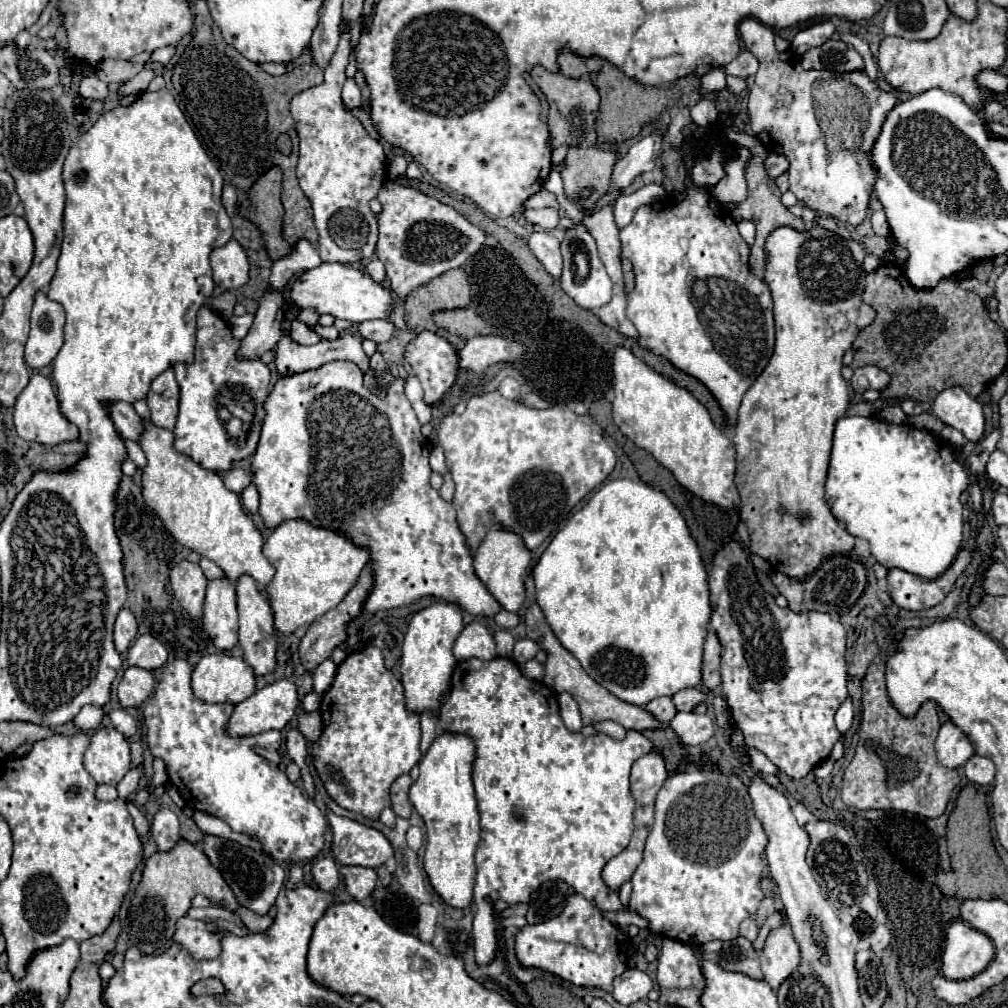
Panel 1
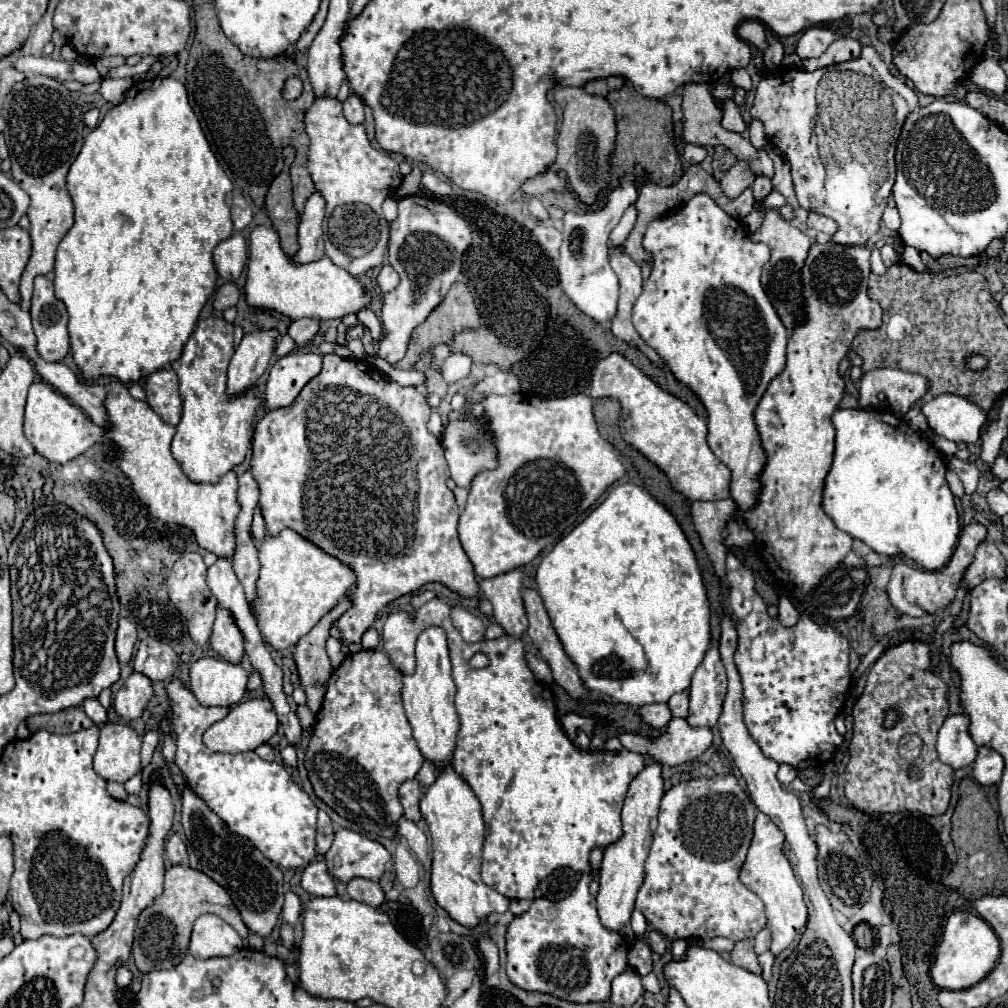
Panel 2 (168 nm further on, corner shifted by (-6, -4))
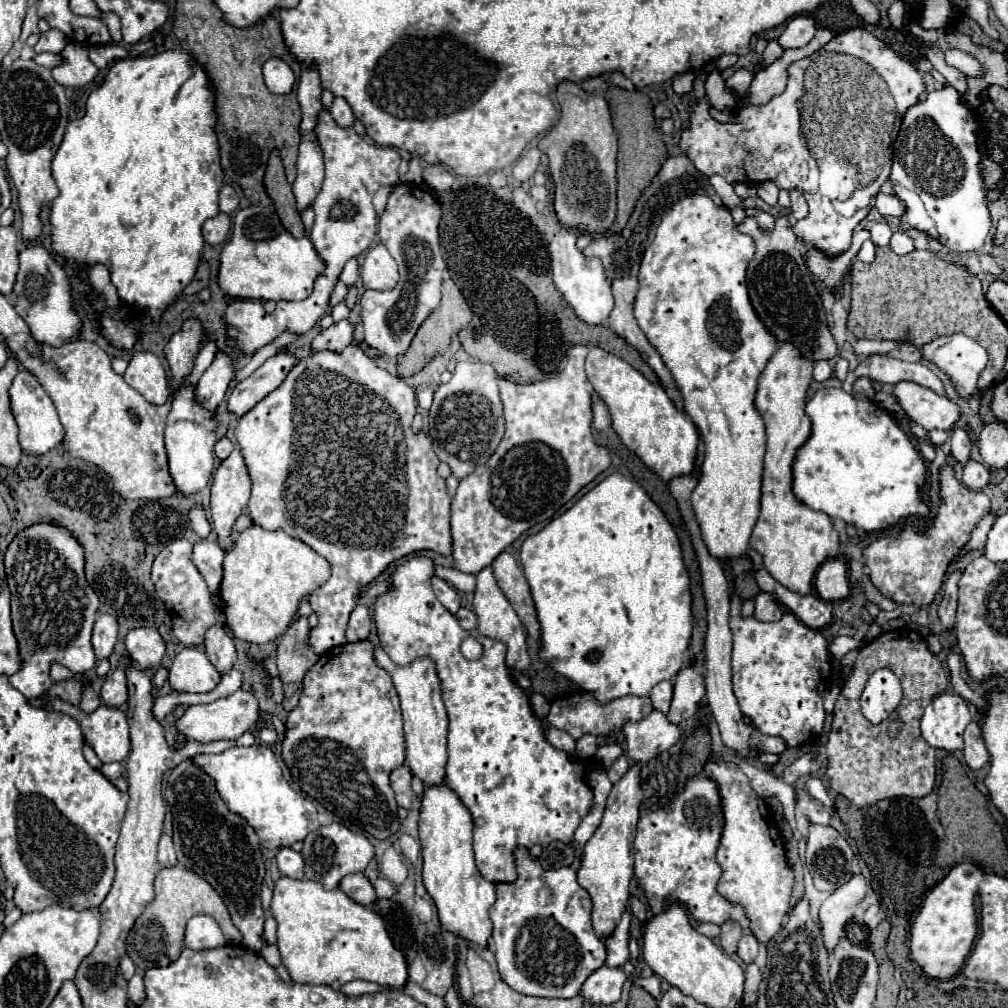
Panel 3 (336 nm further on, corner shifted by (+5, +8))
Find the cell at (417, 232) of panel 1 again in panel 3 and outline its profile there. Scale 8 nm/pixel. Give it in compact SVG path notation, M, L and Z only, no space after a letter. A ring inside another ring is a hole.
M398 184L392 190L388 206L380 216L378 234L382 244L400 266L400 282L390 292L364 292L360 304L364 342L370 348L376 348L384 358L398 358L400 354L404 354L422 322L440 304L444 268L444 258L438 244L440 218L442 210L438 202L428 192L412 188L408 184Z

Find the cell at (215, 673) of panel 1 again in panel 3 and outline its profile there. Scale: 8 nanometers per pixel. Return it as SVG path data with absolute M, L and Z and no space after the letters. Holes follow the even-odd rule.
M184 648L168 672L168 684L176 692L210 692L218 682L220 674L198 648Z

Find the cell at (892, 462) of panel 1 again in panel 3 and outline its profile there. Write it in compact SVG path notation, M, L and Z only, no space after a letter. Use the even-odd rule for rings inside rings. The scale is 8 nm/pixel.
M842 388L816 390L816 394L806 402L804 410L810 418L810 436L796 450L792 464L792 490L802 504L810 506L812 510L822 510L830 518L840 518L846 524L854 524L864 532L882 530L908 516L926 518L930 514L920 496L926 476L924 460L918 448L912 444L908 432L898 428L888 412L870 400L854 398Z

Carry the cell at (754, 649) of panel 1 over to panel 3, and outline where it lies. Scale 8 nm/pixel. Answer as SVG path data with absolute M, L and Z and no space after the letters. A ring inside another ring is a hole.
M732 598L730 610L730 628L734 634L734 650L732 650L732 682L734 692L740 704L742 714L750 716L754 726L768 736L780 736L786 740L786 746L800 746L814 740L824 726L824 708L822 708L822 676L820 668L830 660L828 644L820 630L812 630L804 626L794 614L784 614L778 622L758 622L756 618L740 616L742 600Z

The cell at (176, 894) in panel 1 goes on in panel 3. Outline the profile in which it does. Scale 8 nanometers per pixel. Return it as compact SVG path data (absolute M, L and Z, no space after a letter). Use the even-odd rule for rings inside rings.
M172 866L172 868L162 868L158 872L154 888L156 888L156 900L136 920L132 932L128 934L128 942L126 942L128 956L134 960L136 968L148 970L148 968L172 964L182 952L186 922L196 914L212 916L220 924L228 944L240 944L242 936L240 936L238 928L232 924L222 898L204 878L196 876L194 872L188 872L186 868Z

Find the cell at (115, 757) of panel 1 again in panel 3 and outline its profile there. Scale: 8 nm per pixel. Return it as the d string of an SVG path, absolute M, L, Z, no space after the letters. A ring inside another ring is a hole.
M40 696L29 700L30 704L36 707L48 708L48 710L58 710L58 712L66 712L70 714L72 718L78 720L82 732L84 732L84 738L88 744L92 744L94 752L98 754L98 758L102 762L122 762L128 752L130 752L130 738L128 738L128 718L126 714L120 710L120 708L110 708L110 706L98 706L94 712L86 714L82 712L80 708L64 702L64 700L58 700L58 698L52 698L52 696Z

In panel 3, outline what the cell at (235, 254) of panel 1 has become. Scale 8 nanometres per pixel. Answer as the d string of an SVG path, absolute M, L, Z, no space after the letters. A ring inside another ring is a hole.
M220 212L214 218L206 220L204 226L202 226L202 236L212 246L224 242L226 236L228 236L228 232L230 232L230 216L224 214L224 212Z

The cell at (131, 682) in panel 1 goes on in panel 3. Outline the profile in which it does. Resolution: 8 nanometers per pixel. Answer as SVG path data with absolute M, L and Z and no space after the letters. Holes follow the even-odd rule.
M118 666L110 676L106 676L102 690L100 690L100 698L106 706L122 706L128 702L124 666Z

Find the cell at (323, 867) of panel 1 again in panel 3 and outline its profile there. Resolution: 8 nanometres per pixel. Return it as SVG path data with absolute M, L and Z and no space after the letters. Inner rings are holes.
M280 848L280 852L276 854L276 864L282 876L288 878L302 878L304 876L304 862L302 862L302 854L294 852L292 848Z

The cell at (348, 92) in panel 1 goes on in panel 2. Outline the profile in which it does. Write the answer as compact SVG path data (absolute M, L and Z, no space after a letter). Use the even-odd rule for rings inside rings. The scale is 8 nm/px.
M351 92L349 98L343 102L343 114L351 124L363 122L363 102L355 92Z

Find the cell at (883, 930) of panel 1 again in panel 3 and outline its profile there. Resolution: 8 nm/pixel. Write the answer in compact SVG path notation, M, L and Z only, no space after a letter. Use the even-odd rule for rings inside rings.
M870 906L864 914L864 924L868 926L869 929L874 929L878 926L878 922L884 917L884 912L880 910L880 906Z

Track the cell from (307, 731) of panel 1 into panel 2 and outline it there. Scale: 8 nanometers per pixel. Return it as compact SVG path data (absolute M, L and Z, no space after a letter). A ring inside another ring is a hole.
M299 706L297 708L297 716L299 716L299 722L301 722L301 726L305 730L313 730L313 726L317 722L317 714L315 712L311 712L307 706Z

